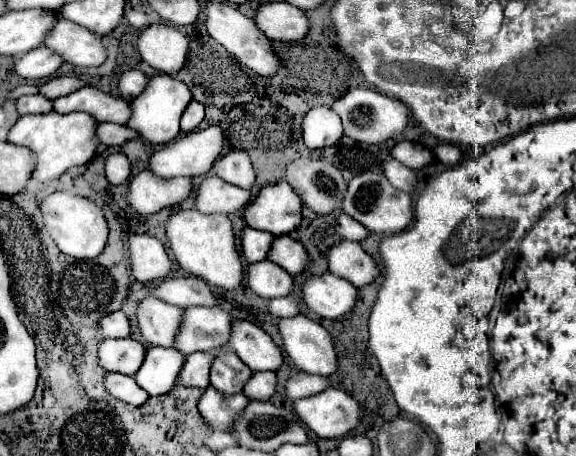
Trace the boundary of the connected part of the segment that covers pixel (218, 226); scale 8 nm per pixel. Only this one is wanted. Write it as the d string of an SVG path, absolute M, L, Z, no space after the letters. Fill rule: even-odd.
M197 209L191 211L175 211L167 225L169 247L177 259L177 263L191 275L205 279L209 285L221 289L237 289L245 277L243 261L235 245L233 223L227 215L201 215Z

